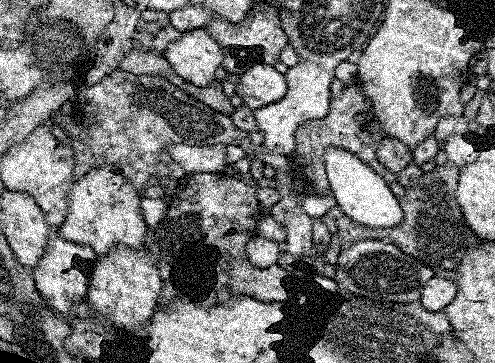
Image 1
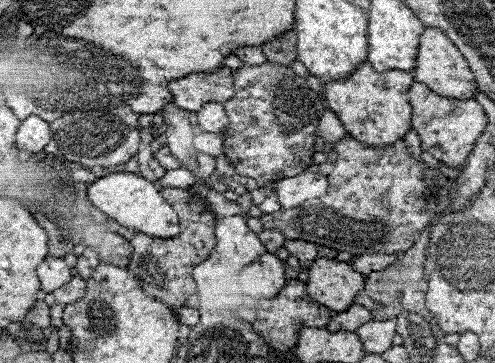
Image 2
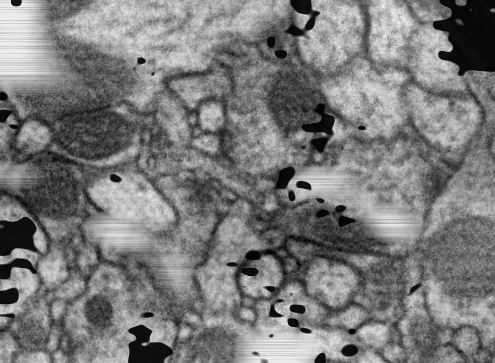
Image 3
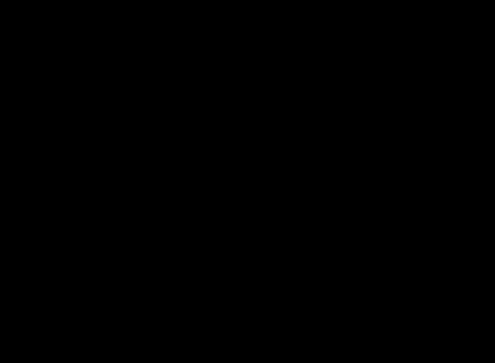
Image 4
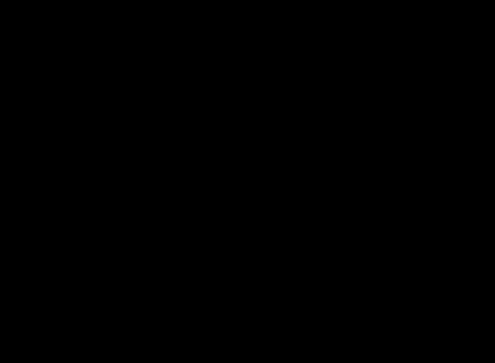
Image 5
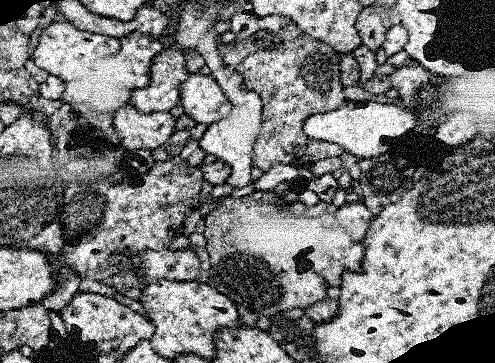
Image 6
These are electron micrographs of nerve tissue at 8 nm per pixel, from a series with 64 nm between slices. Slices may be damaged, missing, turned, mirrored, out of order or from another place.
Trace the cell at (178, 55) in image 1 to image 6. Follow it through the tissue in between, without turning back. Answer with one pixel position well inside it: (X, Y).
(134, 129)

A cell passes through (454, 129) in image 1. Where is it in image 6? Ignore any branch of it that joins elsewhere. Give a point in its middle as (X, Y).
(371, 31)

